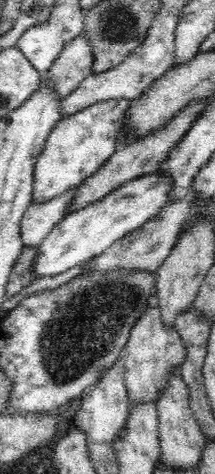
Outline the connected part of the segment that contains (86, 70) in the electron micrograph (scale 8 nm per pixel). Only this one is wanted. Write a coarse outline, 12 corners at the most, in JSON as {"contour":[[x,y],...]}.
{"contour":[[83,31],[44,74],[62,101],[93,74]]}

